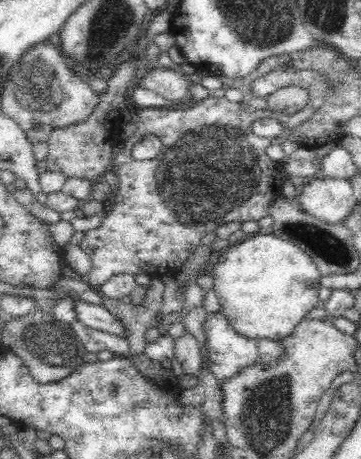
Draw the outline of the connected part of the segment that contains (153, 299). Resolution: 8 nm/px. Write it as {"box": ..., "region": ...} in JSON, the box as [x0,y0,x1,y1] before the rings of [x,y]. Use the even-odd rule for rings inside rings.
{"box":[99,276,165,354],"region":[[[151,276],[150,294],[145,296],[143,304],[133,304],[126,299],[110,299],[99,293],[103,307],[122,323],[124,334],[129,342],[129,354],[145,352],[145,332],[162,308],[162,294],[165,284],[162,276]]]}

